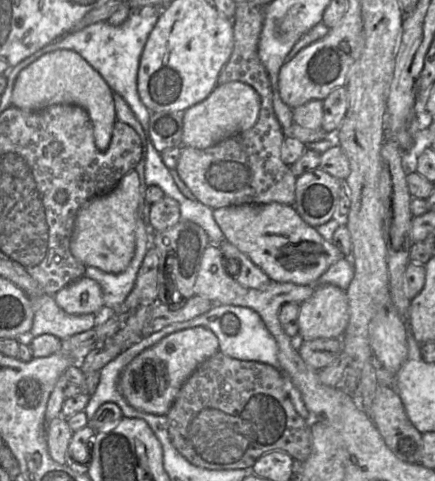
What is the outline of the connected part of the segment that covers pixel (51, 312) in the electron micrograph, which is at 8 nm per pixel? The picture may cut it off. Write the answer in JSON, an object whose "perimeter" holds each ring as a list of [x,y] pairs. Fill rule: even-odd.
{"perimeter":[[[52,295],[28,296],[33,310],[33,323],[29,332],[17,336],[19,342],[30,341],[41,334],[52,334],[61,340],[94,328],[100,314],[68,314],[55,302]]]}

